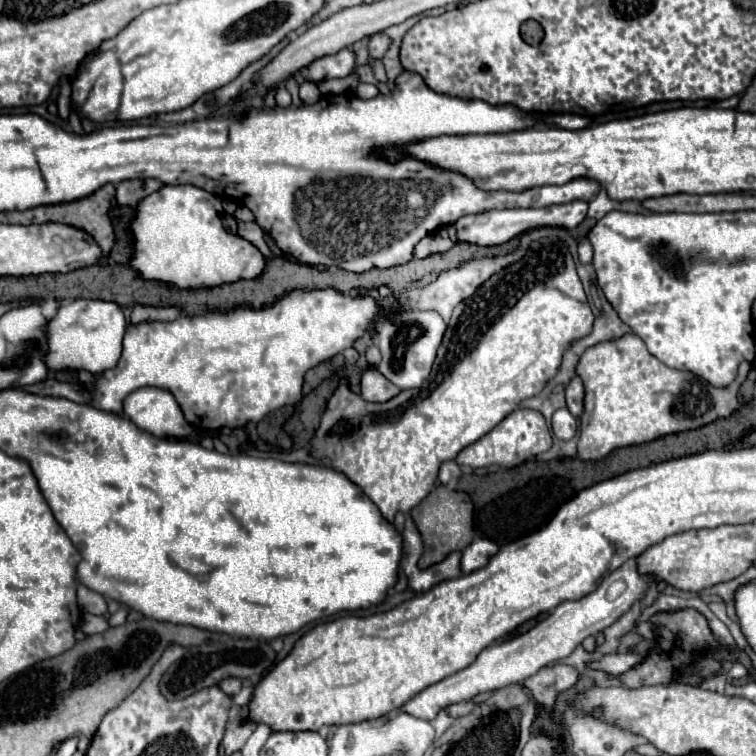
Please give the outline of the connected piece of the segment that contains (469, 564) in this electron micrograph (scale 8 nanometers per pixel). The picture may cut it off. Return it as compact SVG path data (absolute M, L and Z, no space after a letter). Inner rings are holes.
M479 538L471 542L463 552L461 552L461 570L463 574L471 574L473 570L479 570L489 562L489 558L499 550L495 542L489 542L487 538Z

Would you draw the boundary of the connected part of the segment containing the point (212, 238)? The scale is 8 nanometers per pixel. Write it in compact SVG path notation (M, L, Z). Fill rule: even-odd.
M191 184L181 186L163 186L161 190L145 196L135 210L131 220L131 260L129 266L141 274L145 280L157 280L165 286L177 286L185 290L201 290L215 288L223 284L233 284L239 280L259 278L265 270L265 256L259 248L237 234L229 234L221 222L223 206L215 194L201 190Z

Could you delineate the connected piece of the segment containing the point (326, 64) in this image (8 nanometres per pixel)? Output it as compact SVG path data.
M345 48L345 50L339 50L333 56L319 58L317 62L303 68L301 74L307 82L319 84L319 82L331 80L331 78L345 78L345 76L351 74L353 68L355 68L355 56L349 48Z

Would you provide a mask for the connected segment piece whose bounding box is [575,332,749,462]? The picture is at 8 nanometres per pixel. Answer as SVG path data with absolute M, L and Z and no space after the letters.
M625 334L617 340L599 342L585 350L577 362L577 376L585 386L581 432L577 444L579 460L599 462L609 452L657 440L667 434L701 428L717 418L729 416L737 408L737 390L747 376L747 364L741 364L739 376L725 388L715 388L685 370L675 370L653 358L641 338Z

